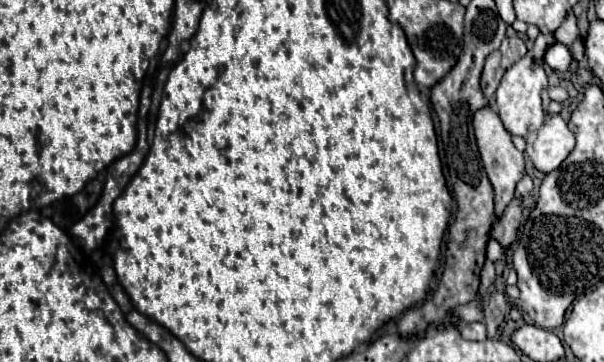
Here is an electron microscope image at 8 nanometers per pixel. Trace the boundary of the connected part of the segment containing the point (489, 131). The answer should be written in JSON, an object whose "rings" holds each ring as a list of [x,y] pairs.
{"rings":[[[489,108],[477,110],[477,114],[473,116],[473,128],[475,128],[475,138],[477,138],[477,148],[479,148],[479,154],[483,160],[483,168],[485,168],[489,182],[493,184],[493,190],[495,190],[495,222],[499,222],[505,208],[515,198],[517,182],[525,174],[525,156],[523,156],[523,152],[519,152],[513,146],[511,134],[503,128],[503,122],[497,116],[497,112],[493,112]]]}

